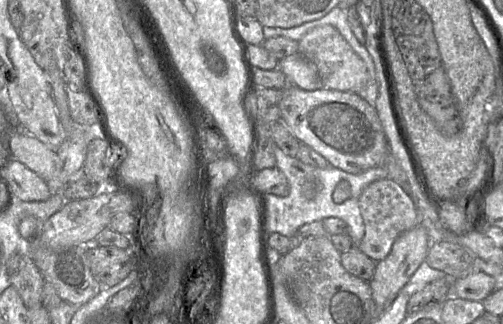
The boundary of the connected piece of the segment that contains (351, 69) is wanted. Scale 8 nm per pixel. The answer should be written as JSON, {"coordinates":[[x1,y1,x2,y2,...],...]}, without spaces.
{"coordinates":[[331,25,315,27,298,43,298,53,315,64,322,88,359,93,366,85,368,70,365,62,335,27]]}

